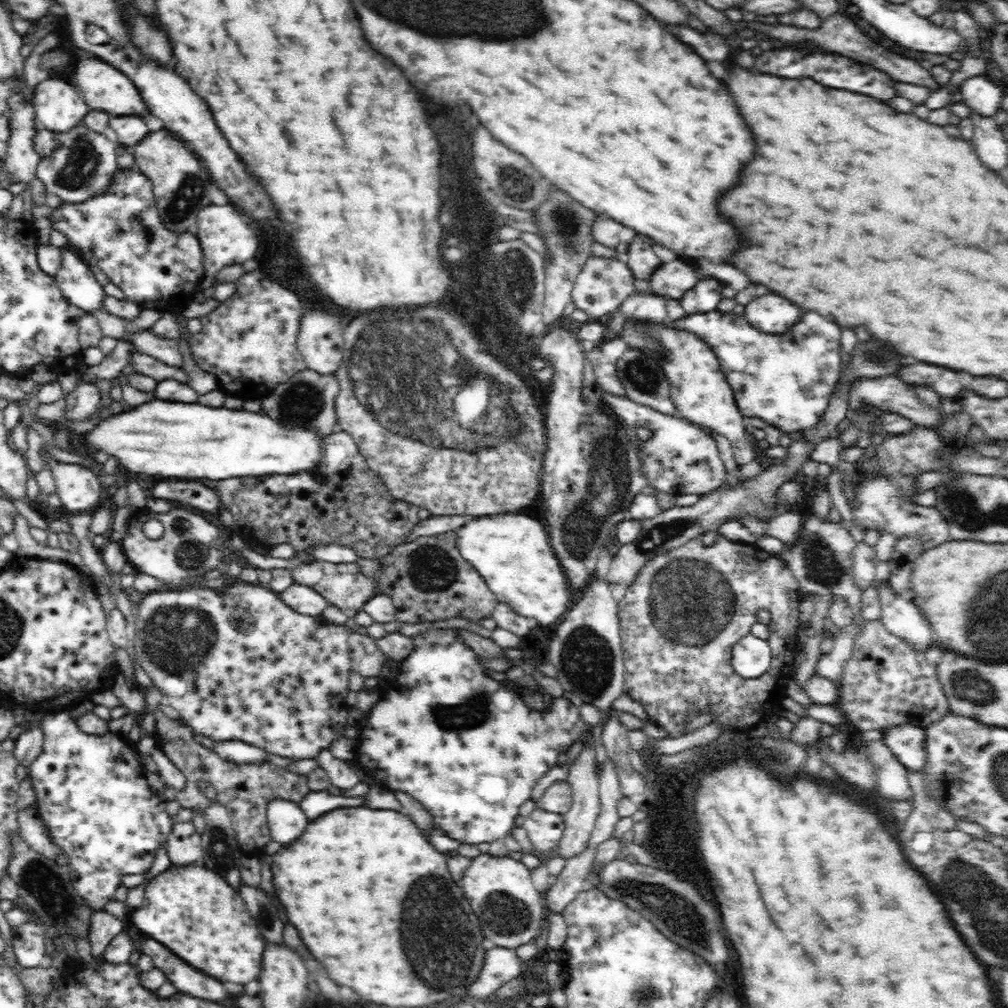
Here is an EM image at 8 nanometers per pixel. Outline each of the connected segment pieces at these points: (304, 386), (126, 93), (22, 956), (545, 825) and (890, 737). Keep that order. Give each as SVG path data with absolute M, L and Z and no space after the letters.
M306 368L297 372L286 384L276 386L271 393L264 396L261 399L261 406L272 420L276 420L288 428L298 428L298 426L312 428L316 435L326 438L334 433L334 430L339 429L336 398L340 390L338 374L321 375Z
M92 58L80 60L74 68L74 85L78 86L85 103L94 111L104 111L112 116L146 116L149 112L136 85L123 72L118 72L106 62Z
M34 920L13 929L12 949L16 960L23 968L47 964L45 931L39 922Z
M538 808L525 817L523 827L531 842L530 852L537 854L541 864L547 866L558 852L565 829L564 815Z
M902 725L888 729L881 739L909 770L924 772L927 755L924 755L924 729L914 725Z

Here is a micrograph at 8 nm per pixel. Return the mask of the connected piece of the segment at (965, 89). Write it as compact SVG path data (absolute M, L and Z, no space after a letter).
M985 75L970 76L962 80L959 92L963 104L968 105L982 117L994 117L1002 108L1001 102L1004 97L1002 90Z

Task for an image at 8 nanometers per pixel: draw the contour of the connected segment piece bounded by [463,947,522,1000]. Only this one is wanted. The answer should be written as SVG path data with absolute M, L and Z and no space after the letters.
M487 947L484 962L478 976L463 993L464 998L488 1000L490 996L508 981L520 974L522 962L515 950L500 947Z

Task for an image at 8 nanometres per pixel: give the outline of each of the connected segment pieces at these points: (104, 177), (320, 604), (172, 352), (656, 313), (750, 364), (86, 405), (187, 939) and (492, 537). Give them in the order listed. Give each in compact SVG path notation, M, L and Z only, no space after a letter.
M82 123L64 133L54 133L54 138L57 140L56 150L37 164L37 177L44 183L46 191L60 196L64 203L74 204L108 192L117 172L117 143Z
M296 582L281 592L279 597L294 611L313 617L324 615L330 605L321 594Z
M151 330L128 332L120 338L132 345L134 350L150 355L156 360L172 366L180 366L183 356L180 354L178 342L154 334Z
M632 293L618 309L624 316L638 323L659 323L668 318L665 296Z
M806 312L802 320L784 333L765 333L736 313L696 313L672 322L676 331L690 331L708 344L719 360L721 371L734 392L734 400L744 417L762 418L780 431L804 432L812 429L827 412L839 383L840 328L816 312Z
M80 384L65 396L65 416L70 421L86 421L101 406L101 396L95 384Z
M203 865L188 866L188 868L169 868L159 876L145 884L146 894L140 908L127 921L134 928L140 928L140 933L150 936L157 942L162 942L176 956L180 956L190 966L202 970L204 974L220 980L245 986L253 980L258 981L261 973L261 956L264 952L262 936L256 928L256 922L246 910L244 900L238 892L212 869Z
M520 514L476 517L457 531L456 547L460 556L486 581L498 602L512 607L519 615L540 624L554 624L569 610L567 576L553 548L548 546L542 524Z

